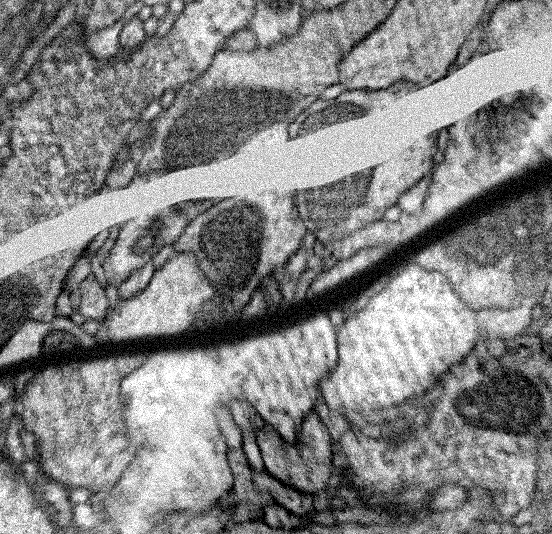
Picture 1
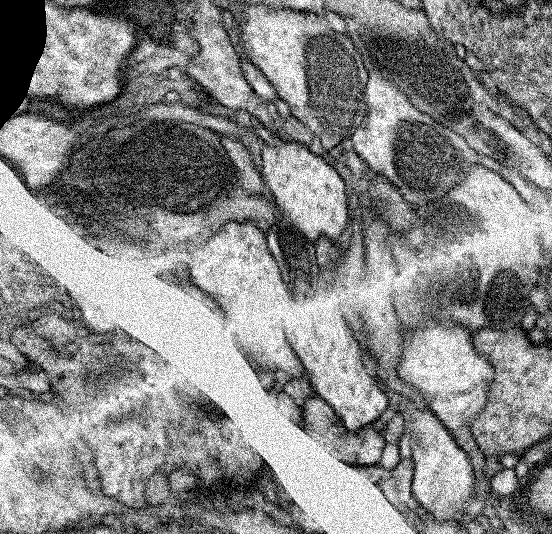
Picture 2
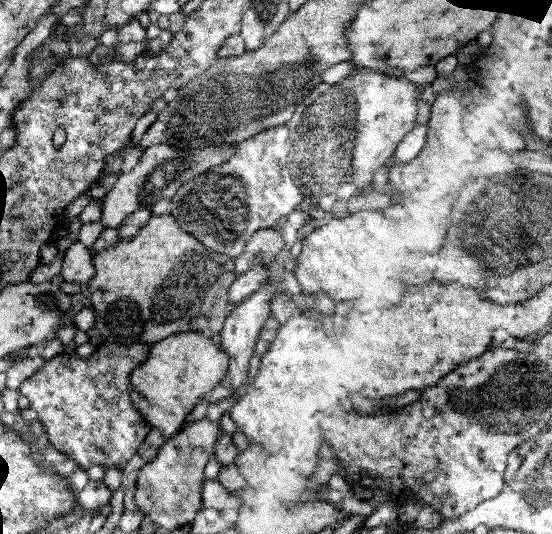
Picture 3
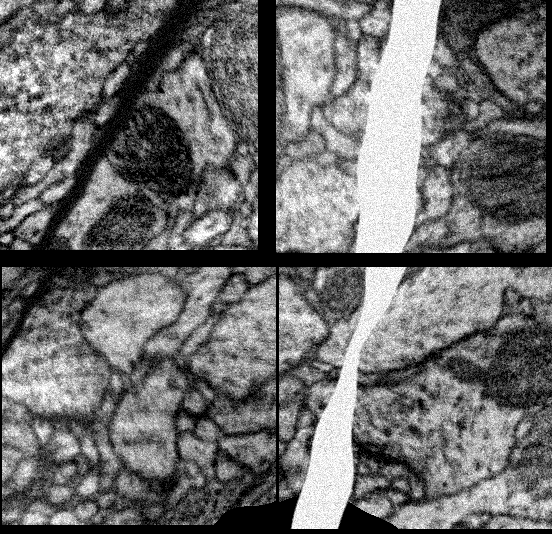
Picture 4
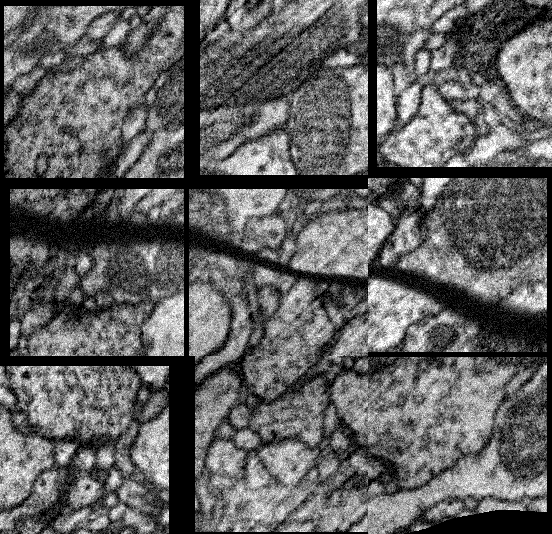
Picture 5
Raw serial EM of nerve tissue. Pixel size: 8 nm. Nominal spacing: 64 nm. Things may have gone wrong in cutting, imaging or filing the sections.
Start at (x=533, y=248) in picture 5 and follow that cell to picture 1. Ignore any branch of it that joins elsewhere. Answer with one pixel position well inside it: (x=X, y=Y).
(x=503, y=232)

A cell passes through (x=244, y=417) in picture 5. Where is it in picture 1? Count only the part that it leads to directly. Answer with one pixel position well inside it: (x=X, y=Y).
(x=240, y=410)

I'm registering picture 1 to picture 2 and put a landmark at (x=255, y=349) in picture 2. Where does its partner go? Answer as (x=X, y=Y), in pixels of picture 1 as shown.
(x=375, y=401)

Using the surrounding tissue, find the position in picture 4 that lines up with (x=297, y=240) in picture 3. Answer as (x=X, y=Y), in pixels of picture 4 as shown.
(x=246, y=190)

